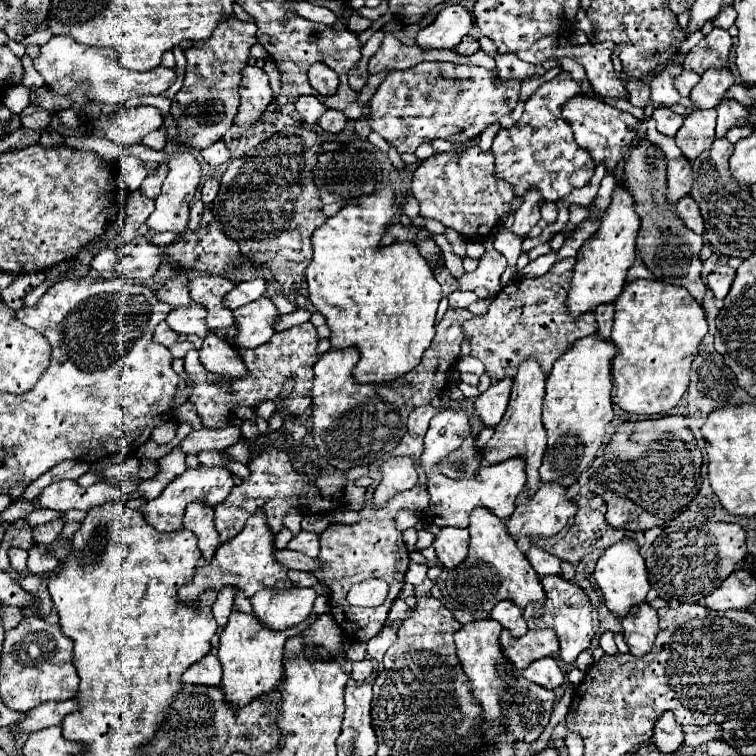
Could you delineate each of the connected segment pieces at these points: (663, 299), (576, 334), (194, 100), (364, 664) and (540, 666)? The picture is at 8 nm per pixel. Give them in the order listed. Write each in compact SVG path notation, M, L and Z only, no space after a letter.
M636 279L628 283L614 303L614 325L610 339L614 341L618 351L612 359L612 403L634 415L666 415L672 407L676 407L676 403L688 389L690 365L698 353L698 345L704 339L706 331L708 325L704 309L686 289L672 283L648 279Z
M574 257L562 259L552 267L552 271L542 277L518 279L508 283L498 293L486 315L472 317L462 325L464 337L470 341L470 355L486 365L488 375L496 375L498 379L514 377L522 361L536 357L544 375L548 377L554 361L562 357L576 339L596 333L594 313L586 313L574 319L568 315L564 305L574 263Z
M236 17L220 23L216 31L202 41L194 41L186 55L186 75L184 85L172 99L170 117L178 127L176 143L196 149L206 149L234 125L234 115L238 111L238 83L240 71L246 67L250 57L250 47L256 43L256 25L242 23Z
M362 659L362 661L356 661L356 663L352 665L352 673L350 673L350 677L352 677L354 681L362 683L362 681L366 681L366 679L372 679L374 671L376 671L376 667L372 665L372 661Z
M552 657L538 659L532 665L528 665L522 675L530 679L532 683L546 687L546 689L556 689L564 683L564 673L558 669L558 663Z

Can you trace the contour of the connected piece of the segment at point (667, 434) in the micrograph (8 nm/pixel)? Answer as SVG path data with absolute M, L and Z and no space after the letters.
M682 415L622 423L602 455L590 463L588 477L590 491L608 505L606 523L630 531L666 525L674 517L678 499L686 497L688 487L710 487L702 453Z

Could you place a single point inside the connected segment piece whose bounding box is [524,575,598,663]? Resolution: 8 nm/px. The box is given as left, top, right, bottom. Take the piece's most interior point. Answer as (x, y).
(568, 612)

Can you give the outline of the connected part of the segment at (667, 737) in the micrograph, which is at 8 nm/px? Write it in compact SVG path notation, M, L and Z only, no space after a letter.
M666 711L666 713L656 721L652 741L656 743L656 747L658 747L662 753L672 753L672 751L676 751L676 749L684 743L682 727L676 723L676 717L674 717L672 711Z

